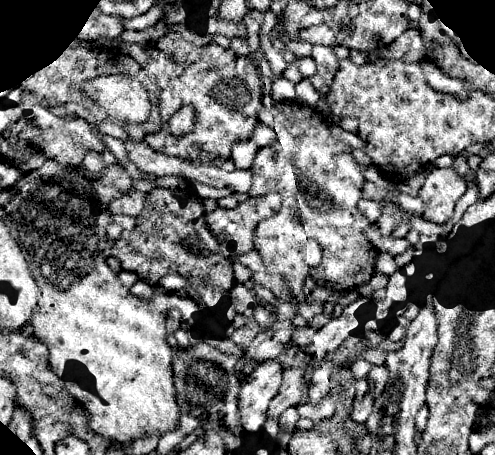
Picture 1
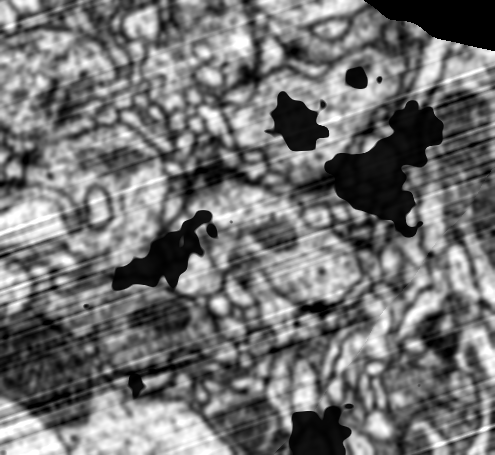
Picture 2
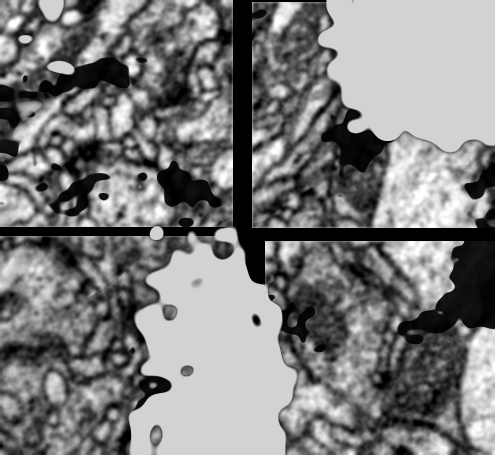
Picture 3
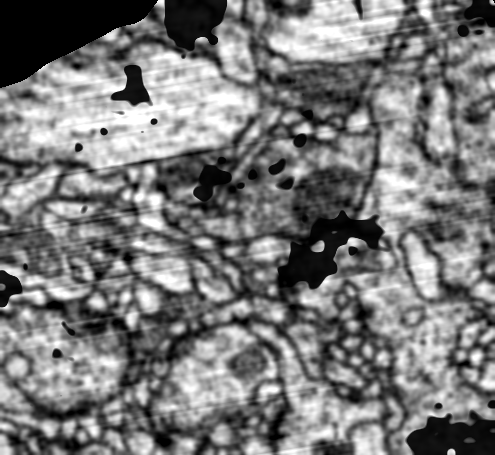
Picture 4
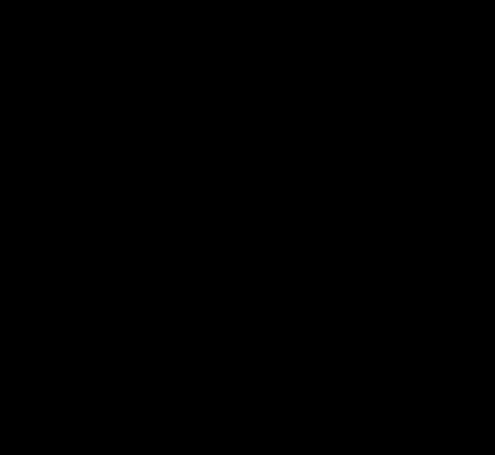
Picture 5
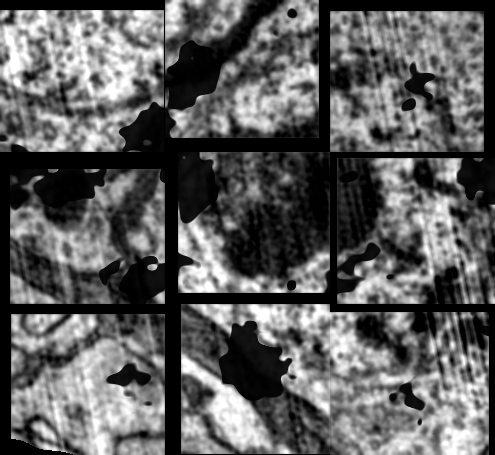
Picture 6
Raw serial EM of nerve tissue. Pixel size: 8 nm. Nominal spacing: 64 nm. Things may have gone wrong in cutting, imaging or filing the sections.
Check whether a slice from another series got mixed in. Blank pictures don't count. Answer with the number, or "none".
6

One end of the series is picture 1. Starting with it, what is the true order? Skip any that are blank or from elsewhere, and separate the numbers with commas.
1, 2, 3, 4

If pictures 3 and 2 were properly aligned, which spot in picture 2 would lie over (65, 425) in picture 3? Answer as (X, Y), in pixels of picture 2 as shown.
(167, 65)

